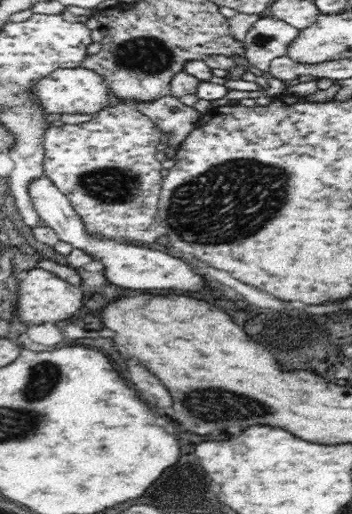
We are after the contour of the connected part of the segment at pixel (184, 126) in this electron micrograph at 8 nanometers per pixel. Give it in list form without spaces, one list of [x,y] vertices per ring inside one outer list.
[[[167,94],[163,98],[151,100],[151,102],[133,102],[133,106],[151,118],[151,122],[165,134],[169,134],[169,144],[177,146],[183,142],[201,120],[203,114],[199,114],[195,108],[185,106],[179,102],[179,98]]]

